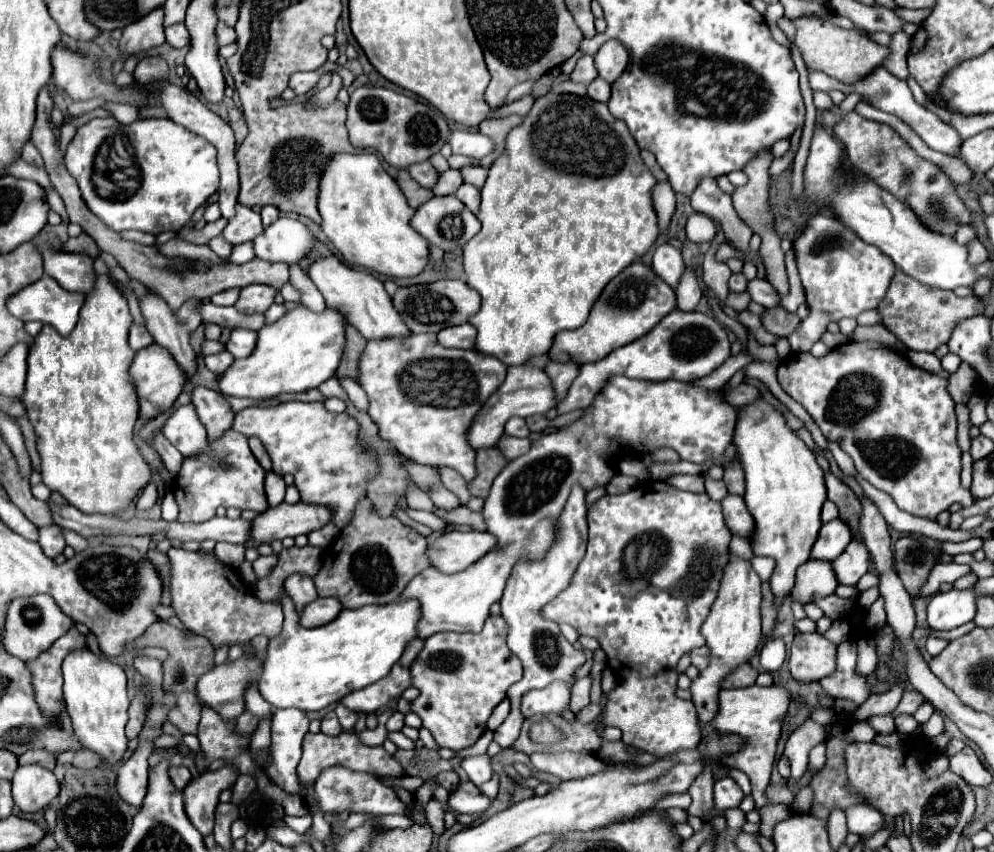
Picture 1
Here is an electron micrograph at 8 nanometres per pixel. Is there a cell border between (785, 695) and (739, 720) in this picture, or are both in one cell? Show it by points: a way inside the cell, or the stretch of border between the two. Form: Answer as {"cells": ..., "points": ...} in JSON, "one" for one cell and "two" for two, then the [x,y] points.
{"cells":"one","points":[[757,716]]}

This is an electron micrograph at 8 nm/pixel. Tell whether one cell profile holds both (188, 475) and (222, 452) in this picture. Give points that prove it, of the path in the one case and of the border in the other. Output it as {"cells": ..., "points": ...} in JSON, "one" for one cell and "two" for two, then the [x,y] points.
{"cells":"one","points":[[189,470]]}

